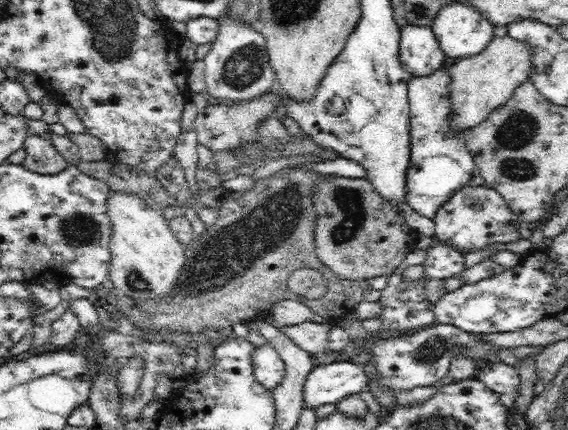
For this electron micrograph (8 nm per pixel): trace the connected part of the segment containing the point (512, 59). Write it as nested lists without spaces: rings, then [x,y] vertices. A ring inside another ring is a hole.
[[[494,35],[488,46],[472,57],[458,58],[450,65],[451,104],[454,105],[454,126],[463,130],[480,125],[498,106],[504,105],[513,90],[531,75],[534,67],[534,48],[510,35]]]

